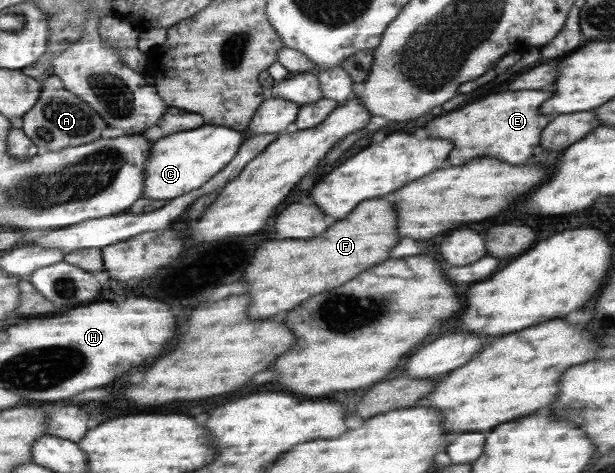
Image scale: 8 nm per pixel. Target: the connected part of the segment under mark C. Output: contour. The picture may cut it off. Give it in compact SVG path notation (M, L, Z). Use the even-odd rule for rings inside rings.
M201 126L199 130L184 130L151 142L149 160L145 162L145 198L173 200L209 182L233 161L245 138L243 131L225 126Z

